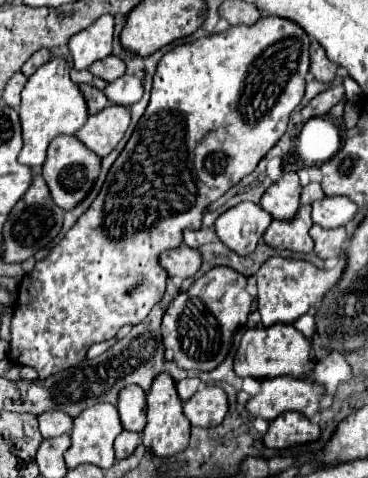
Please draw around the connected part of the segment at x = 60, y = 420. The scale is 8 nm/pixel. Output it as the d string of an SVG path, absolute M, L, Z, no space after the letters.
M57 410L43 412L37 416L37 420L39 420L39 432L43 434L43 438L55 438L55 436L71 432L73 428L73 418Z

